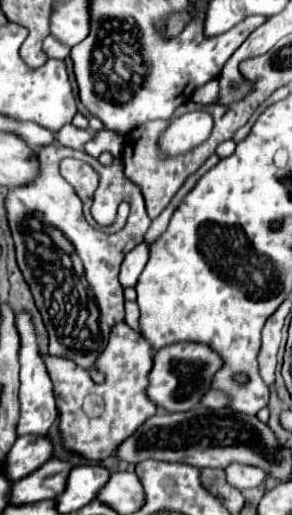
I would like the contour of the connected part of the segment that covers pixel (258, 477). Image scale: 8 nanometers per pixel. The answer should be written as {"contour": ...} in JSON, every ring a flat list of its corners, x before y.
{"contour":[[230,464,230,466,226,466,224,472,228,476,228,482,234,488,238,488,238,490,260,486,264,482,264,478,266,478,262,468,258,468,258,466,244,466,244,464]]}

